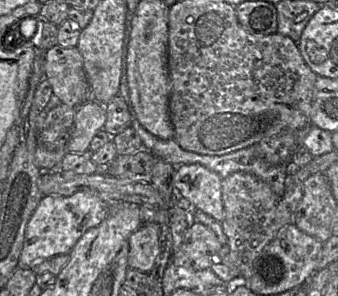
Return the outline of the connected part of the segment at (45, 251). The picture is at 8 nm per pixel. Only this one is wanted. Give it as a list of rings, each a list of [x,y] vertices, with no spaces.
[[[82,192],[71,196],[43,196],[27,224],[18,268],[29,268],[55,255],[70,253],[88,229],[101,223],[109,207],[97,196]]]

